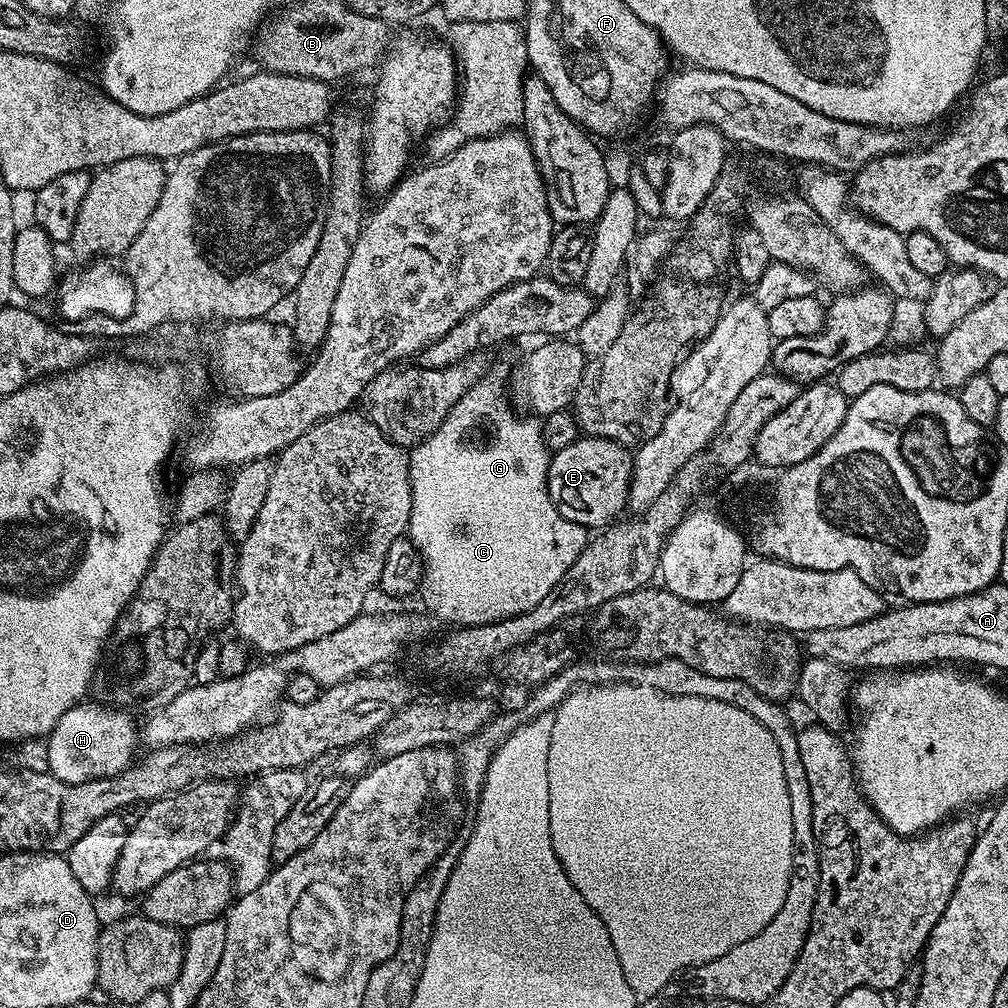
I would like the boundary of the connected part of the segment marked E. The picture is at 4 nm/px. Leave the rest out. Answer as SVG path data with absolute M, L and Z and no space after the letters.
M581 435L580 439L575 440L570 446L551 453L546 464L548 495L565 519L580 524L587 530L603 530L619 517L616 515L620 511L625 511L628 503L628 488L632 484L632 458L633 453L625 445L601 436Z

